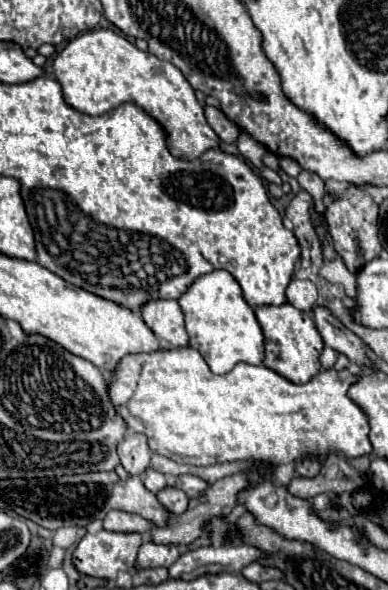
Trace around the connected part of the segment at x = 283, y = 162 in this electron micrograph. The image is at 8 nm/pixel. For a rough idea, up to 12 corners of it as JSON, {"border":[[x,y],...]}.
{"border":[[279,157],[281,169],[296,178],[301,171],[299,164],[289,157]]}

